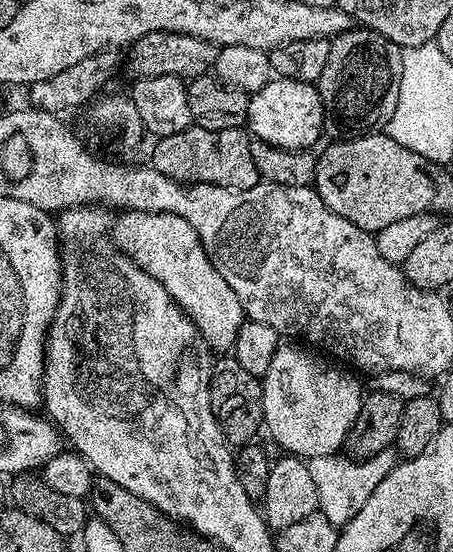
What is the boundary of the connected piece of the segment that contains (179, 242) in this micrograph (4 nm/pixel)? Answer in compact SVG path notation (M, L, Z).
M125 210L113 224L111 239L117 249L136 262L151 278L155 278L171 294L171 298L177 305L197 323L197 329L203 334L210 349L217 348L232 349L237 343L237 335L243 321L246 319L241 297L235 294L235 290L221 276L217 265L210 260L205 253L205 247L201 244L199 234L191 230L191 222L179 218L170 212L134 212Z

